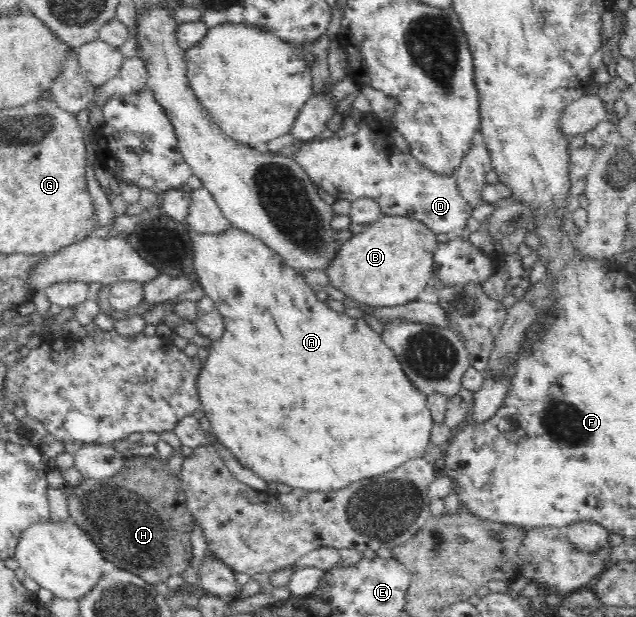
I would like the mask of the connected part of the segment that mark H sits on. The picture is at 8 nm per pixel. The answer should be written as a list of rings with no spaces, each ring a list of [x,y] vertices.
[[[149,455],[135,456],[133,457],[133,463],[135,463],[135,465],[123,464],[123,469],[121,468],[118,474],[115,474],[110,478],[104,480],[81,481],[81,485],[77,484],[75,488],[71,490],[71,495],[68,495],[68,508],[71,520],[86,533],[86,536],[89,537],[95,545],[97,545],[97,550],[101,552],[101,556],[105,558],[106,562],[113,562],[116,568],[120,568],[123,571],[129,571],[155,587],[157,583],[165,582],[174,575],[179,576],[190,567],[189,563],[191,563],[193,553],[191,538],[189,538],[189,536],[196,527],[196,521],[193,520],[191,510],[187,508],[187,496],[185,495],[182,487],[179,485],[179,475],[169,468],[167,461],[161,460],[161,458],[156,458],[153,455]]]

